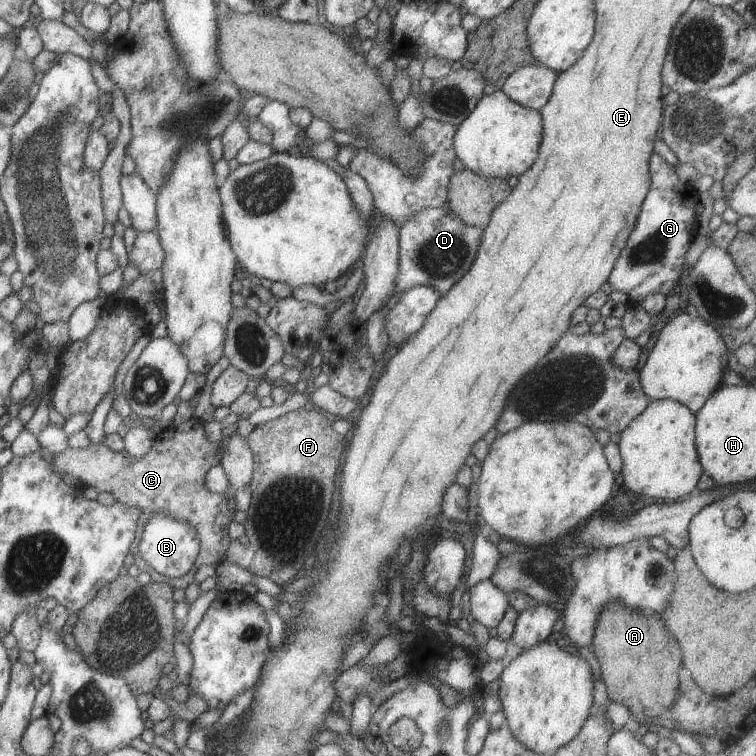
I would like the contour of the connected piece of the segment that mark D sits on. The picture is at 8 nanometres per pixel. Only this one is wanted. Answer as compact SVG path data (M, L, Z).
M426 208L408 218L398 228L398 275L395 291L403 291L415 285L432 286L442 295L455 284L472 265L480 245L482 229L461 222L449 208Z

